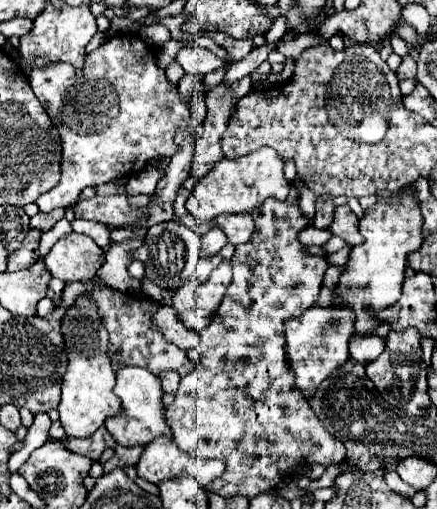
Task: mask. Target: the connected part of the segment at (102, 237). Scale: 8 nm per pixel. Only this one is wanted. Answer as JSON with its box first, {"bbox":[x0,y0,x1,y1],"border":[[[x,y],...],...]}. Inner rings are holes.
{"bbox":[72,219,112,251],"border":[[[74,219],[72,221],[72,229],[76,233],[86,233],[88,237],[94,239],[94,243],[98,243],[104,251],[108,249],[108,245],[112,245],[110,239],[110,229],[102,223],[92,223],[92,221],[82,221],[82,219]]]}

